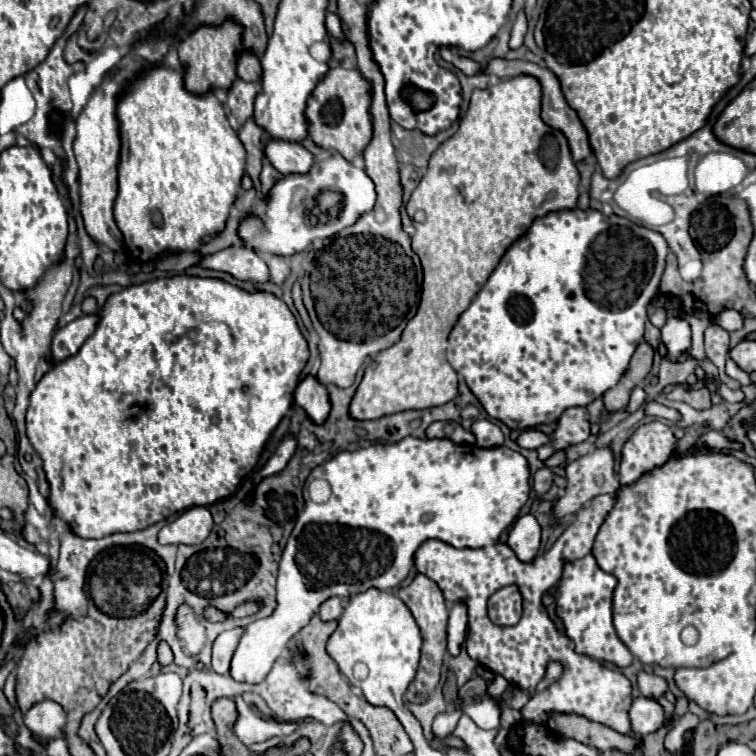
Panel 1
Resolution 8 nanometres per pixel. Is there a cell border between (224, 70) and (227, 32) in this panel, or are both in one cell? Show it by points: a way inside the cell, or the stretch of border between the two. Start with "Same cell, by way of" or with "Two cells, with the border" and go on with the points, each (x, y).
Same cell, by way of (229, 51)

